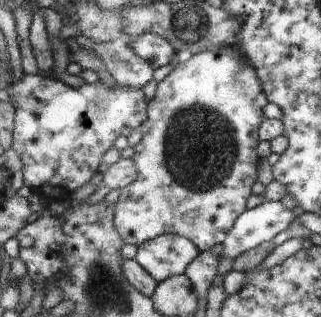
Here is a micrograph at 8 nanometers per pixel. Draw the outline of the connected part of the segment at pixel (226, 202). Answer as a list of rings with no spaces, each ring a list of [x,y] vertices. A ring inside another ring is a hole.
[[[223,47],[222,49],[207,50],[203,53],[193,54],[191,58],[186,62],[179,63],[167,77],[162,79],[150,103],[150,118],[141,127],[143,139],[135,147],[136,154],[133,156],[133,159],[137,162],[140,169],[139,177],[129,187],[122,190],[116,205],[116,226],[126,239],[126,243],[140,246],[165,234],[177,234],[188,237],[203,252],[213,249],[215,245],[224,243],[230,231],[237,225],[238,219],[248,210],[247,201],[251,199],[253,187],[259,181],[259,163],[257,161],[261,161],[261,157],[259,157],[257,147],[261,143],[260,130],[262,129],[263,122],[269,118],[265,113],[265,108],[269,102],[271,101],[264,88],[259,70],[244,54],[243,50]]]

